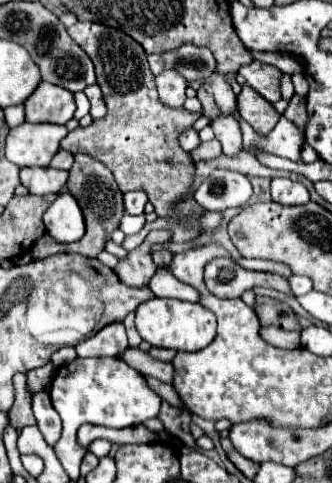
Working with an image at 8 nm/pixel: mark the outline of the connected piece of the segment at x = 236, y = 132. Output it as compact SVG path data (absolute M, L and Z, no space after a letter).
M220 114L218 118L214 118L210 122L210 126L212 126L216 138L222 144L224 154L232 156L232 154L236 154L236 152L242 150L242 132L240 132L240 126L238 126L236 118Z

